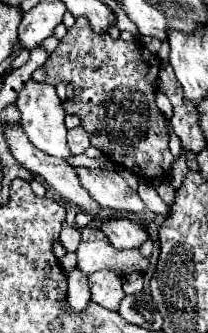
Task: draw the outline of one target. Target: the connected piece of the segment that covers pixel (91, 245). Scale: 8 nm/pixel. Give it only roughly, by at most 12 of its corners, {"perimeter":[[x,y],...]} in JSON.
{"perimeter":[[99,227],[81,229],[77,269],[147,271],[139,249],[119,251]]}

